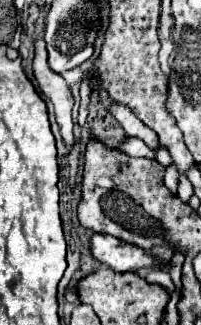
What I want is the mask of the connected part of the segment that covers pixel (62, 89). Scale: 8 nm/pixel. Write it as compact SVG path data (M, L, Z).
M40 34L36 38L36 56L34 56L34 78L40 86L40 90L52 100L54 104L54 112L56 112L56 120L60 124L60 134L66 142L66 146L70 148L74 142L74 134L72 134L72 92L70 86L66 84L66 80L52 72L48 66L48 52L46 52L46 42L44 42L44 34Z

